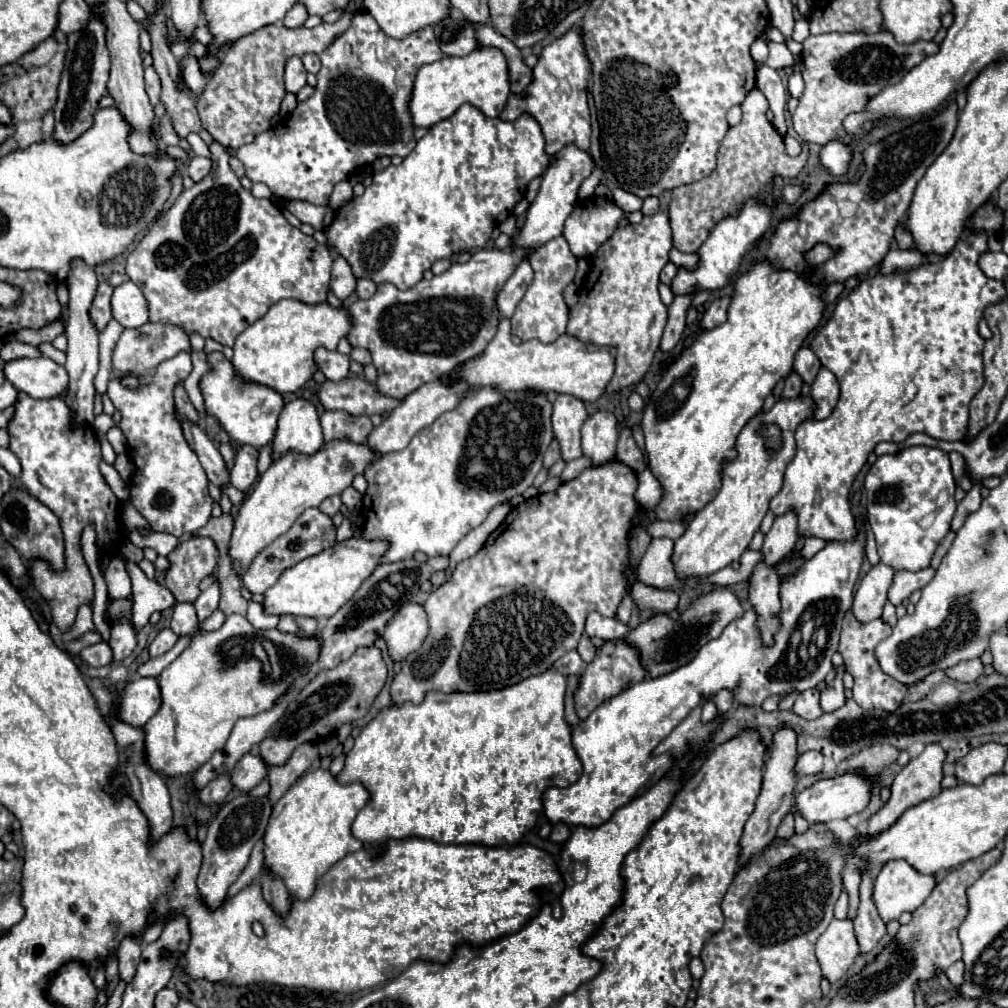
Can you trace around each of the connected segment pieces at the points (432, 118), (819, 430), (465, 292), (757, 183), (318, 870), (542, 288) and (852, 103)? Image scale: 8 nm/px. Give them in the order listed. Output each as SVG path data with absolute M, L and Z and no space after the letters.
M476 48L472 54L462 58L444 56L440 62L420 66L408 110L416 128L430 128L436 122L452 116L466 102L482 110L486 116L496 118L504 110L508 96L510 82L504 54L498 48Z
M986 232L970 234L940 262L924 264L906 274L876 274L866 278L836 304L828 322L818 328L810 350L818 356L822 366L832 370L838 378L840 400L828 418L808 418L798 426L796 456L786 468L782 490L770 500L774 516L796 512L800 536L854 540L858 528L848 504L848 492L878 442L902 444L914 432L928 434L936 440L964 440L970 400L984 384L984 340L978 334L978 320L986 306L1006 296L1004 284L984 276L978 266L978 256L988 250L986 240Z
M508 246L504 250L478 250L466 264L456 262L444 274L434 276L432 280L420 280L414 288L398 290L394 284L378 284L378 290L372 298L350 304L348 314L352 318L352 328L346 338L350 346L362 346L370 350L372 362L378 370L378 388L388 396L404 398L422 384L440 378L442 374L480 354L498 328L500 316L496 310L496 294L524 258L526 252L518 246Z
M760 90L748 92L748 96L742 102L742 122L738 126L732 126L720 144L716 170L696 184L684 184L672 190L668 218L672 228L672 244L680 252L696 252L700 244L708 238L712 226L724 216L736 214L736 210L750 196L754 196L764 186L772 184L774 174L782 178L796 178L798 172L804 168L808 160L808 150L804 148L802 154L796 158L788 156L784 150L782 136L766 118L766 110L768 102L764 94Z
M314 770L304 774L294 786L288 788L288 792L272 806L272 814L268 820L268 828L264 832L264 862L262 868L266 868L274 878L280 878L284 886L288 888L290 896L296 900L308 900L314 890L316 882L324 872L328 872L338 860L342 860L346 854L362 850L362 842L356 840L350 832L350 826L356 818L356 814L366 806L370 800L368 790L354 782L354 784L338 784L336 778L328 770Z
M558 236L558 238L550 240L548 244L544 244L542 248L538 248L530 256L530 264L532 264L532 270L534 270L534 280L528 286L524 298L520 300L514 316L510 318L512 334L522 338L522 340L536 338L536 340L540 340L544 344L550 344L552 340L566 334L568 306L564 302L564 288L574 280L578 260L570 252L568 242L562 236Z
M890 32L876 34L818 34L802 42L800 66L806 82L804 94L792 116L796 134L806 142L826 144L832 138L848 140L842 128L844 116L860 112L876 92L892 86L904 78L908 70L922 62L922 58L938 50L936 42L918 40L914 44L898 44Z

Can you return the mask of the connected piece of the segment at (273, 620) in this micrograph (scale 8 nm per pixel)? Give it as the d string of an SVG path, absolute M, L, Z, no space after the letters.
M250 602L246 618L256 630L270 630L270 628L276 628L278 624L278 616L266 616L258 602Z

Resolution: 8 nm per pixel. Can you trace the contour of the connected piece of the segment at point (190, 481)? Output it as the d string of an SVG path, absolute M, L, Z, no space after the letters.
M180 352L172 360L160 364L152 376L138 376L138 388L124 386L120 376L112 376L108 382L108 396L120 412L118 428L128 440L128 454L134 464L130 482L132 502L140 514L146 516L150 526L156 528L156 532L170 530L170 520L166 516L172 516L172 536L178 540L184 540L206 526L208 512L212 516L212 498L208 494L206 472L188 446L174 412L174 386L176 382L188 378L190 372L190 354Z

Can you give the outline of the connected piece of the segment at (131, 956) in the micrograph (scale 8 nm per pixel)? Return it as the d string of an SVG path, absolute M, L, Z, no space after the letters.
M128 934L118 946L118 966L120 966L120 978L124 982L132 980L138 962L140 962L140 938Z

